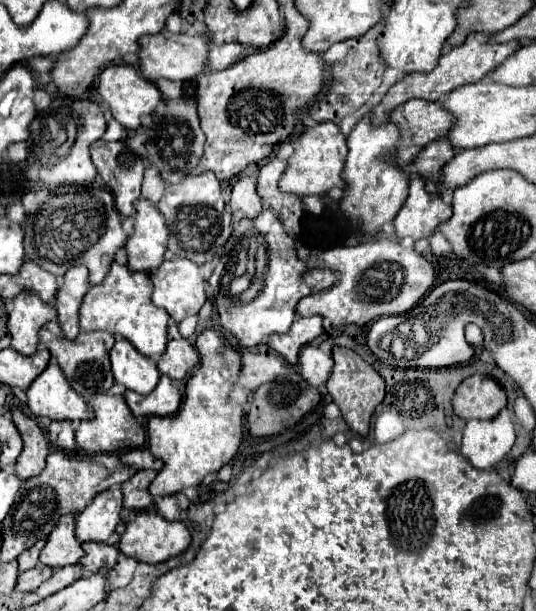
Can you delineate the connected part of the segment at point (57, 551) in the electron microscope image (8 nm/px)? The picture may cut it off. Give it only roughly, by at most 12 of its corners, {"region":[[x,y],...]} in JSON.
{"region":[[75,512],[59,518],[39,562],[51,568],[83,556]]}

